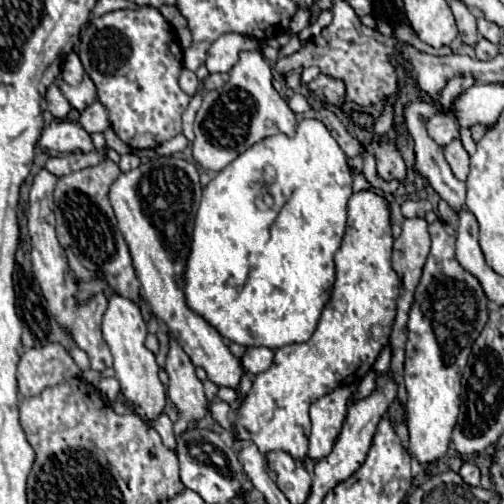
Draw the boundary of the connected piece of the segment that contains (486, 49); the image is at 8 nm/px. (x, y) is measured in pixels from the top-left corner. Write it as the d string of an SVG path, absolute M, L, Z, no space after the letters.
M482 36L478 38L474 50L476 50L476 58L478 58L478 60L492 60L492 58L496 56L496 44L488 42L488 40L482 38Z

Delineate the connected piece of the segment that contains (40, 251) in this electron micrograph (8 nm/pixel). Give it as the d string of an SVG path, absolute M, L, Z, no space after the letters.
M42 170L38 172L38 176L34 178L34 184L30 188L30 210L28 210L28 230L30 230L30 238L32 238L32 268L34 268L34 276L40 282L42 294L50 304L52 314L56 316L56 320L60 322L62 328L72 330L72 338L74 342L90 356L90 364L92 370L104 372L106 368L112 366L112 354L108 350L108 344L102 338L102 316L106 312L108 300L104 294L98 294L92 298L92 302L84 304L84 306L76 306L74 300L74 292L76 292L76 280L68 268L66 256L62 246L58 244L56 232L54 232L54 218L50 216L40 216L38 214L38 206L46 206L50 202L50 194L52 194L52 184L54 184L54 176L50 176L50 172Z

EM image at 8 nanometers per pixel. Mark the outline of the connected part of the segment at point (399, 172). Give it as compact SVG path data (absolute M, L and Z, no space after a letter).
M380 140L380 142L366 142L366 152L376 158L378 176L384 180L402 180L406 176L406 166L396 142Z

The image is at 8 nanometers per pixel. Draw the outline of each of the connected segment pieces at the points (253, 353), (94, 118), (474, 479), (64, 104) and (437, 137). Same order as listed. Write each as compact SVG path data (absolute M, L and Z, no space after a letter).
M264 346L248 348L242 356L242 366L252 374L260 374L266 368L270 368L272 358L274 358L274 352L270 348L264 348Z
M94 102L92 106L88 106L86 110L80 112L80 120L78 124L88 132L88 134L94 134L94 132L104 132L108 126L108 118L106 118L106 108L100 104L100 102Z
M464 464L460 468L460 476L464 478L464 482L468 482L470 486L480 486L480 470L474 464Z
M52 84L52 86L46 90L46 102L48 102L48 110L52 112L54 118L66 118L66 116L68 116L70 104L68 104L68 100L62 96L62 92L58 90L56 84Z
M444 110L444 112L438 112L436 116L432 116L428 120L426 128L428 128L428 134L434 138L434 142L442 148L448 146L454 138L460 138L458 120L450 110Z

